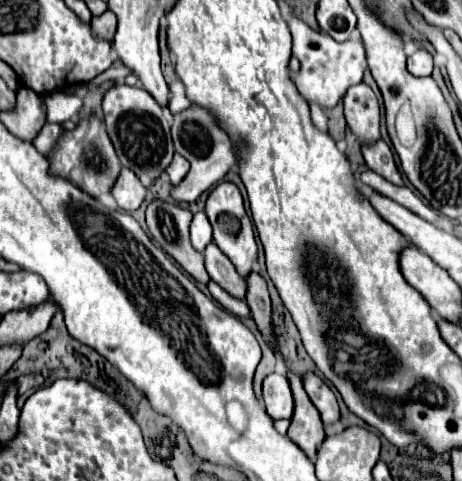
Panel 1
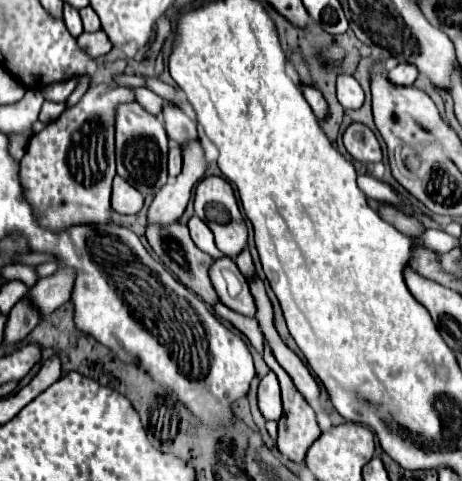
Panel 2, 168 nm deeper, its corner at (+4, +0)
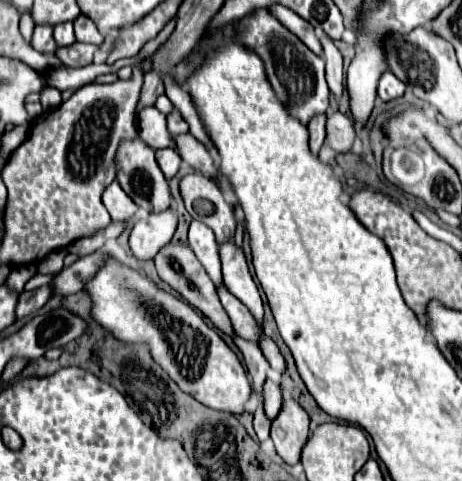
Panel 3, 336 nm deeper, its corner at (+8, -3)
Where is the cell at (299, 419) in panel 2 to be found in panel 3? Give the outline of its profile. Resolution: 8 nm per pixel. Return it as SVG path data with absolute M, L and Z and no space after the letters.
M284 396L282 410L272 420L270 436L278 456L286 464L296 464L300 460L300 452L308 440L308 424L310 418L306 410L292 396Z

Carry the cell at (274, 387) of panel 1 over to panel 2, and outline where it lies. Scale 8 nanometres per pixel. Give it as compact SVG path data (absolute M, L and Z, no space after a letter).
M270 371L258 387L258 405L260 411L266 419L274 419L278 421L282 415L282 401L280 401L280 385L276 375Z

